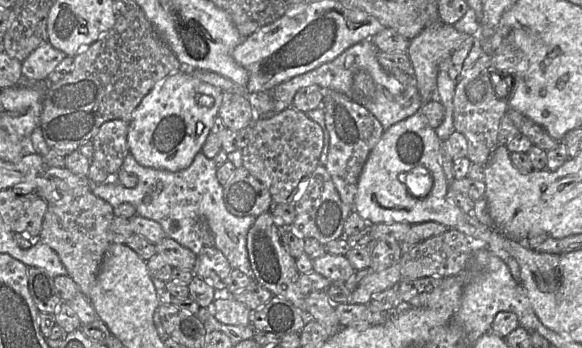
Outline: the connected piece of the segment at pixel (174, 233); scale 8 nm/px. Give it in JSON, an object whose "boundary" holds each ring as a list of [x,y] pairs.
{"boundary":[[[199,152],[188,168],[171,172],[144,167],[128,153],[122,163],[122,169],[137,177],[138,183],[134,188],[123,187],[119,182],[90,184],[91,193],[108,202],[113,208],[122,203],[131,204],[136,215],[158,222],[167,237],[196,255],[204,247],[200,239],[200,224],[207,224],[213,233],[215,247],[224,254],[231,267],[253,276],[247,252],[247,233],[256,217],[238,217],[227,210],[223,198],[224,186],[217,179],[217,167],[213,159]]]}

